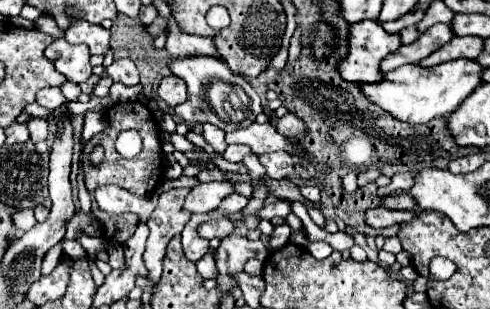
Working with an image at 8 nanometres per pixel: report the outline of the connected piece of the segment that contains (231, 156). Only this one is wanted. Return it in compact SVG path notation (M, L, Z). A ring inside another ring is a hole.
M228 145L228 147L226 147L226 151L224 151L222 155L224 155L224 159L226 159L226 161L240 163L240 161L242 161L242 157L244 157L246 153L250 153L246 145Z

